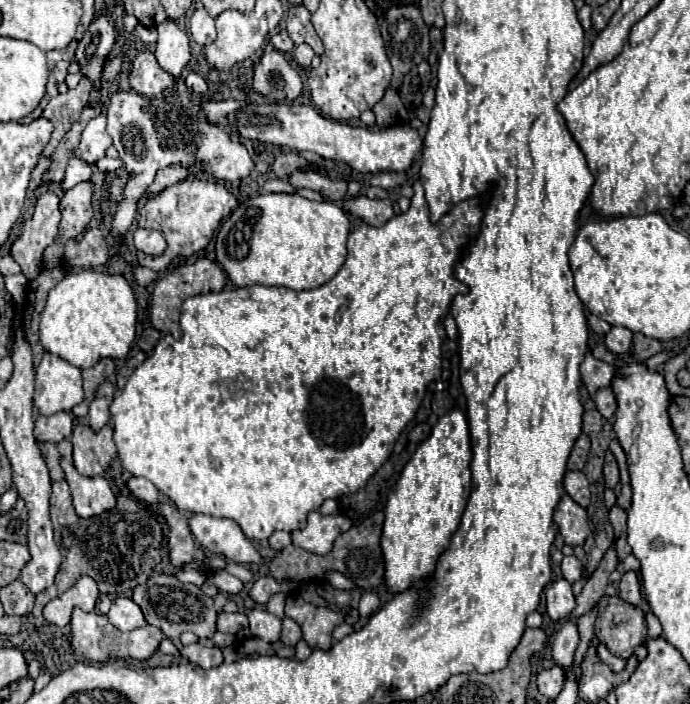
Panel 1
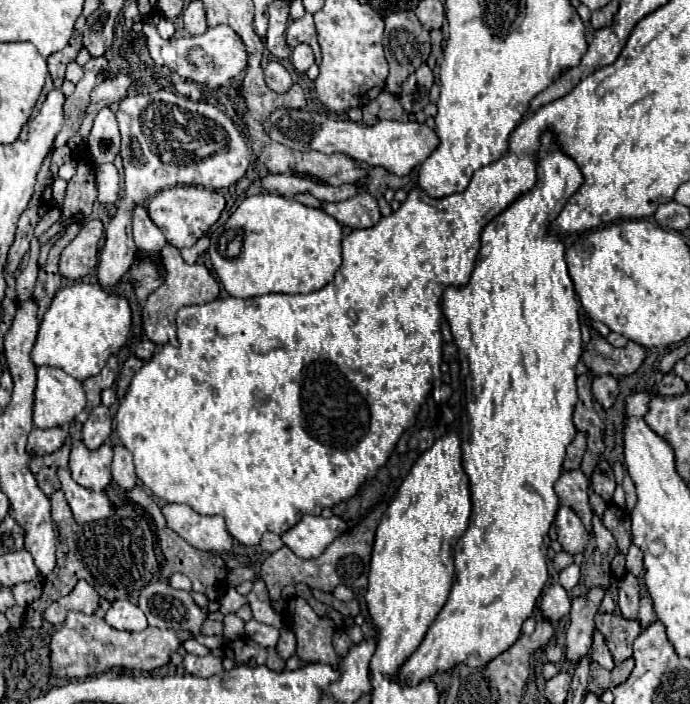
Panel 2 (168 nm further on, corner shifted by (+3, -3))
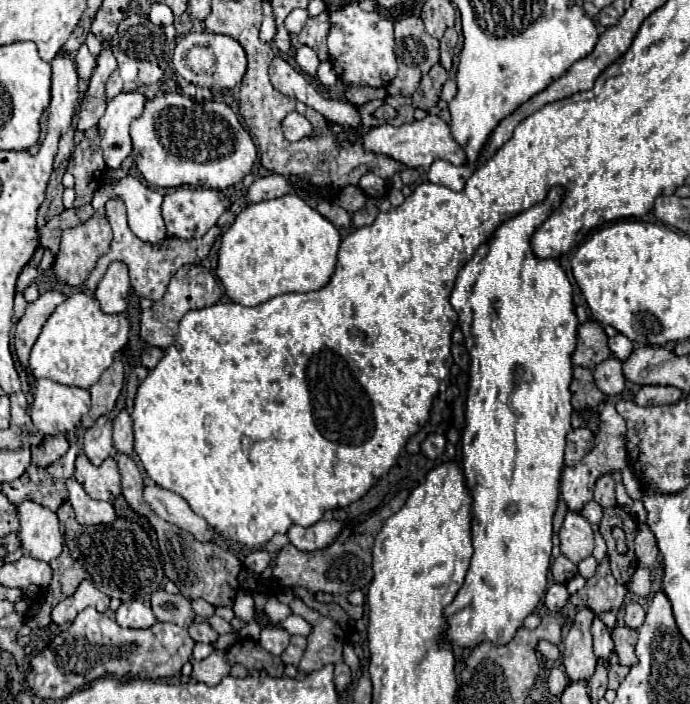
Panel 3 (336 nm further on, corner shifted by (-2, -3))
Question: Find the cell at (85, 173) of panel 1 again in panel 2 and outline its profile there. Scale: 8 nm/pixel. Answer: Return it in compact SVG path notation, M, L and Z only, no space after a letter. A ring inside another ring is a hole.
M55 178L55 182L53 182L53 202L55 202L55 206L63 204L65 188L67 188L67 182L63 178Z

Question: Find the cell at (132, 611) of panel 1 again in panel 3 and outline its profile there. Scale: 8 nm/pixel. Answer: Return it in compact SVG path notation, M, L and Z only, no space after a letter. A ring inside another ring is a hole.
M132 600L132 602L122 604L116 610L116 622L122 628L150 628L156 622L156 618L150 606L142 604L140 600Z

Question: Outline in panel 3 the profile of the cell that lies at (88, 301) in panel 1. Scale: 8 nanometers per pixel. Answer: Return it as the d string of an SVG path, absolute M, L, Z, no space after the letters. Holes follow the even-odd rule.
M76 292L66 298L46 320L36 344L30 352L30 372L36 380L48 378L64 386L88 390L98 382L102 372L112 364L114 352L122 350L128 342L130 324L126 316L108 316L100 312L98 300L88 292Z

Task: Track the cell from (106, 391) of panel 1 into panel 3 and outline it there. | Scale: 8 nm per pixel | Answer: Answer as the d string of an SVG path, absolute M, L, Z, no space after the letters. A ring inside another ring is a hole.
M102 416L84 434L84 454L90 458L94 466L100 466L106 458L112 456L112 452L114 452L112 422L106 416Z

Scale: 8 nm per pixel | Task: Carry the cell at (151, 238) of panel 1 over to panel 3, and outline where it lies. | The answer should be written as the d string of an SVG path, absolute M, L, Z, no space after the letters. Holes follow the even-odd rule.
M128 174L116 184L104 184L94 192L92 206L98 210L100 204L108 200L122 200L128 210L130 230L144 242L160 242L166 238L166 226L160 214L162 194L146 184L142 184L136 176Z

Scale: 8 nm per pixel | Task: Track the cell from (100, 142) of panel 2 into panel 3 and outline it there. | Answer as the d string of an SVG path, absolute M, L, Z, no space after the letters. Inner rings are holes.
M138 90L120 92L108 102L106 114L100 118L98 124L104 160L108 168L120 168L122 160L132 154L130 122L142 116L146 102L148 98Z

